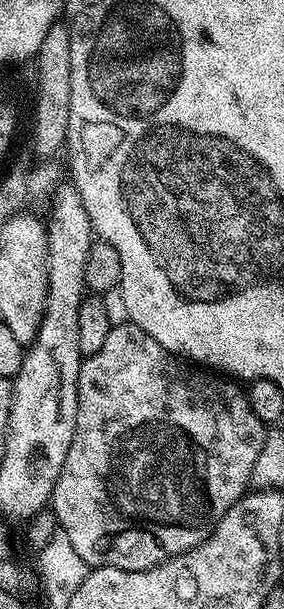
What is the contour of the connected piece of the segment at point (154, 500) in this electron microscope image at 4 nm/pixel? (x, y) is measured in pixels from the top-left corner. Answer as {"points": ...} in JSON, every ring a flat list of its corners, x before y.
{"points":[[133,323,110,326,107,341,103,341,99,353,84,356,81,361,75,437,71,437,71,449,67,449,67,461,63,461,63,469,59,473,59,481,55,481,51,500,51,510,57,518,57,526,69,538,75,553,79,553,79,557,83,557,83,561,91,569,114,567,128,571,146,571,155,565,166,563,177,555,195,549,204,539,209,538,227,513,227,509,231,509,231,505,238,503,241,496,250,490,252,470,264,445,266,434,266,424,261,423,259,417,255,417,255,409,251,409,244,386,182,361,167,349,163,349,163,345,155,341,155,337,143,333,143,329]]}

